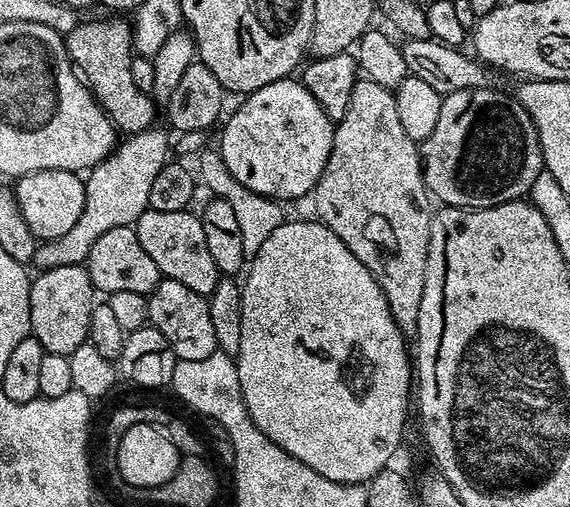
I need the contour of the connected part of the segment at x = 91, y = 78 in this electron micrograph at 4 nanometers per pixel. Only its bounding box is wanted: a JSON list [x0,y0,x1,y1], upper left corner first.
[64,20,157,133]

